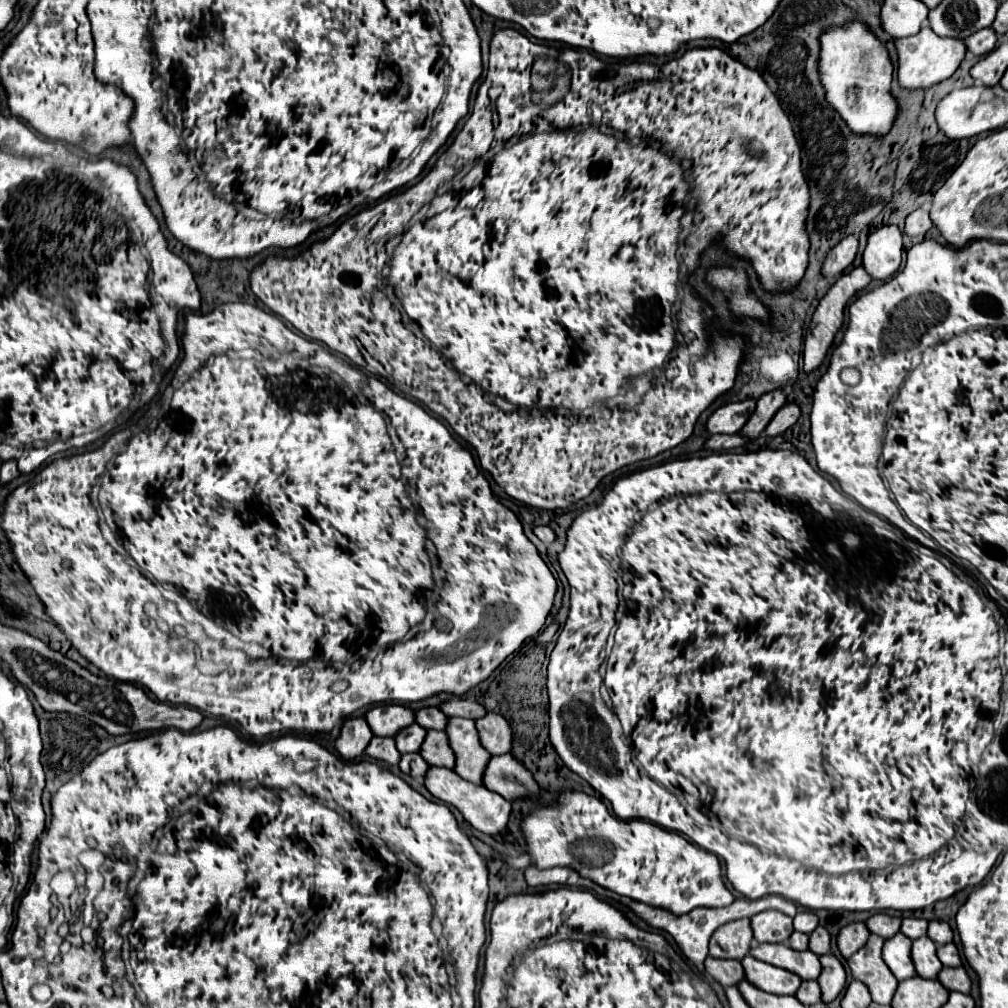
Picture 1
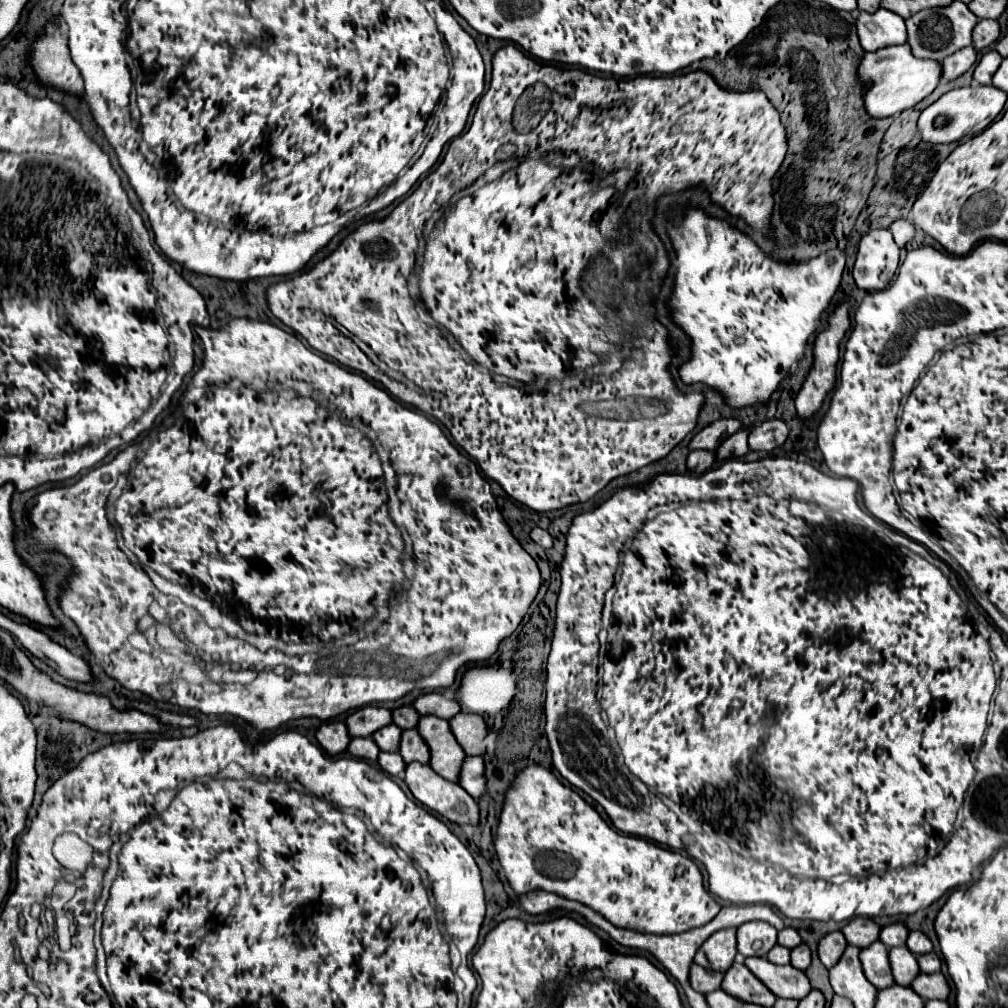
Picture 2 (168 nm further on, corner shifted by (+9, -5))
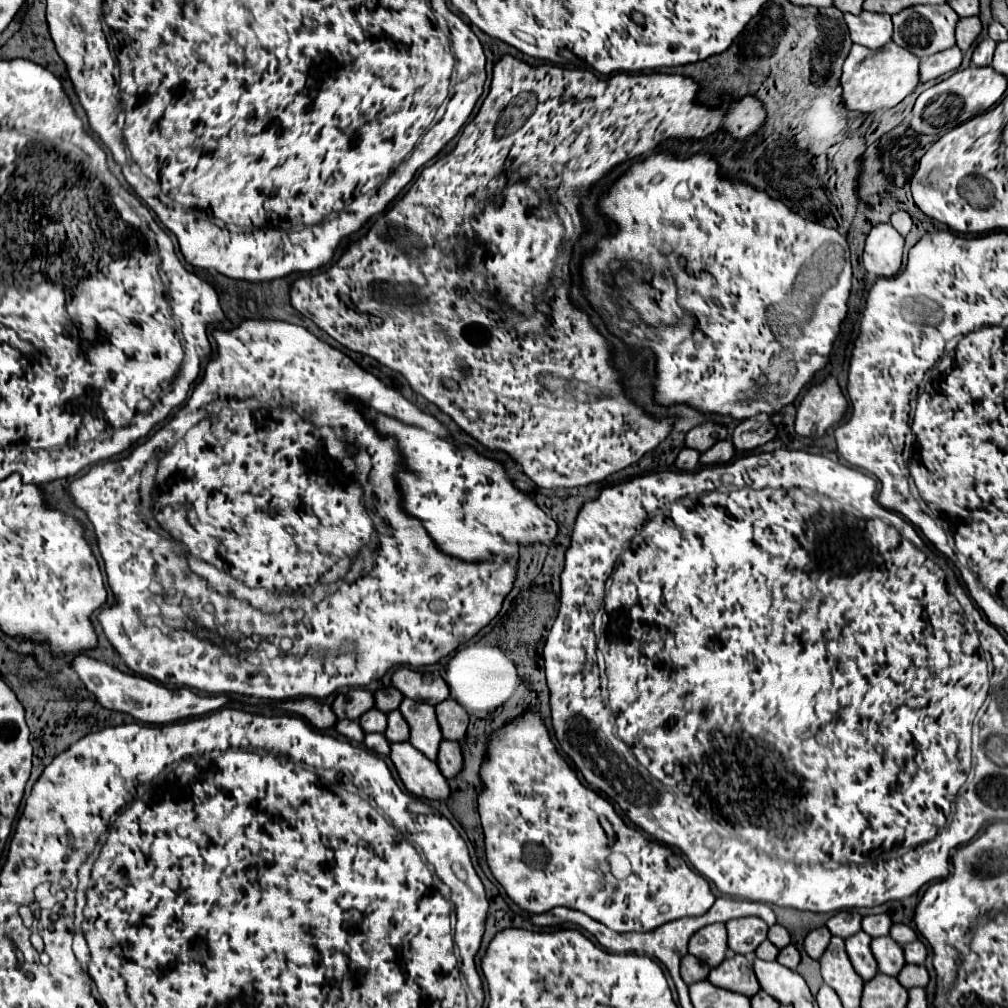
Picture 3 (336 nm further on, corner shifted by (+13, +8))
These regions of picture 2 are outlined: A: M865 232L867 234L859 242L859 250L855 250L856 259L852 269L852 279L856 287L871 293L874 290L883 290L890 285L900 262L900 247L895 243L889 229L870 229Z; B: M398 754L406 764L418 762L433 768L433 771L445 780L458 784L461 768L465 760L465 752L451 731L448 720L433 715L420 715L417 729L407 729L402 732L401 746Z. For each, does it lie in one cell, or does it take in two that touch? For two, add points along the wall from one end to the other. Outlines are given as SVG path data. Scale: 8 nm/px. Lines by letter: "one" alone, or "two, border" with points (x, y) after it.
A: one
B: two, border (415, 729), (428, 747), (428, 764)

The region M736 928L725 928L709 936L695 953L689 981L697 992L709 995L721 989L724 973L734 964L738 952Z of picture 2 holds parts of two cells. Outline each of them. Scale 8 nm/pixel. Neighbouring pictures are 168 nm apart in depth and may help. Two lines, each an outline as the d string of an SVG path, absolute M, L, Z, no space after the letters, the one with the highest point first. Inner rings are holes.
M725 928L709 936L695 953L694 963L707 970L726 972L738 952L736 947L736 928Z
M697 963L690 967L689 981L691 987L705 995L720 990L723 979L724 972L707 970L707 968L699 966Z

